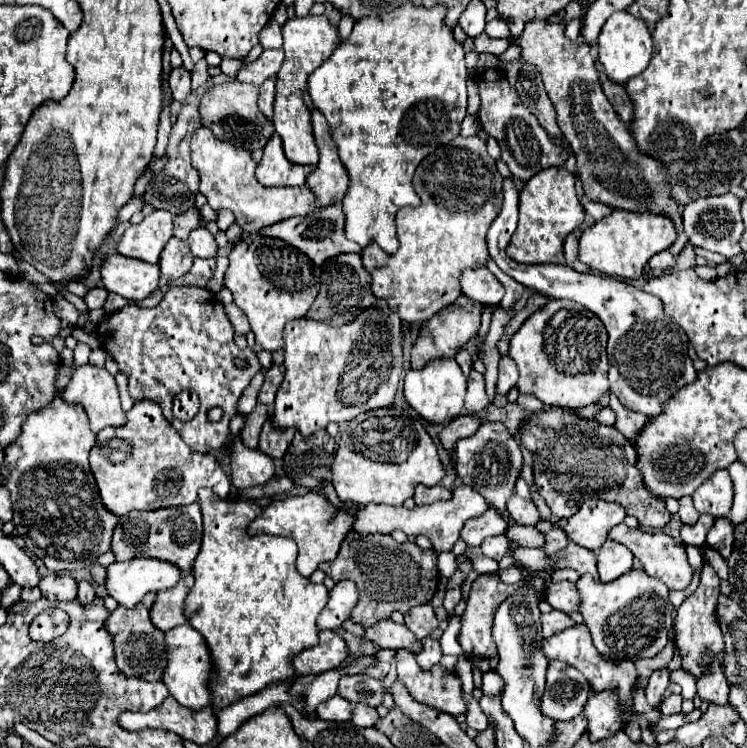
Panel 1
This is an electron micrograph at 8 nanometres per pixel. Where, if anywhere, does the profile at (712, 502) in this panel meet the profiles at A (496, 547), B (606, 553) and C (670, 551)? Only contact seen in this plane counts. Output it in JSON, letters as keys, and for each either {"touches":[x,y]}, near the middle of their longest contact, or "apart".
{"A":"apart","B":"apart","C":"apart"}

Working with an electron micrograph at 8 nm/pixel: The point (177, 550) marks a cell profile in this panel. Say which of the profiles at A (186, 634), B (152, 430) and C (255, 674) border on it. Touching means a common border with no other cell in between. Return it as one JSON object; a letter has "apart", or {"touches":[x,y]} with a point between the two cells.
{"A":"apart","B":{"touches":[158,508]},"C":{"touches":[194,558]}}

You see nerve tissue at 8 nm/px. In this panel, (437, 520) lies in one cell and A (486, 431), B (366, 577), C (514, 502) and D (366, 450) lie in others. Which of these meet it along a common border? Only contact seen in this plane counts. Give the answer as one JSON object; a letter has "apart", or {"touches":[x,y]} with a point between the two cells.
{"A":{"touches":[478,493]},"B":{"touches":[370,532]},"C":"apart","D":{"touches":[380,504]}}

